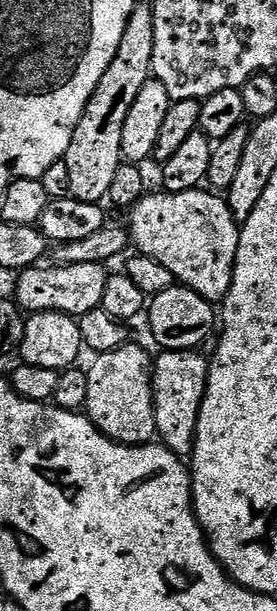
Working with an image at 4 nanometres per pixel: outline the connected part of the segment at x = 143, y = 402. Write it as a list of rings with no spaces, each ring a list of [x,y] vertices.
[[[128,344],[113,352],[105,352],[94,359],[92,366],[86,367],[89,380],[89,396],[85,413],[102,434],[112,438],[114,442],[122,442],[125,446],[141,446],[150,443],[156,437],[155,429],[155,388],[153,385],[153,354],[143,346]]]

